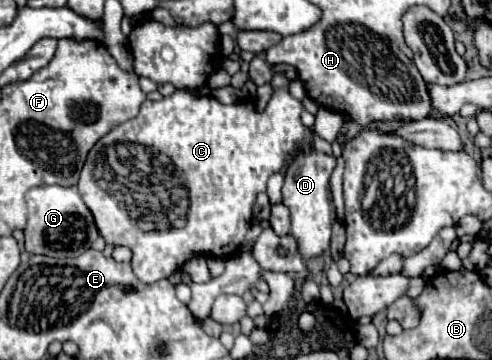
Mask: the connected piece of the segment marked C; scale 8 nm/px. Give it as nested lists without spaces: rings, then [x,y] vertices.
[[[274,72],[270,84],[272,98],[262,114],[256,112],[252,100],[226,106],[214,96],[196,96],[192,90],[176,90],[158,102],[146,100],[134,120],[110,130],[90,150],[78,192],[94,214],[100,236],[108,244],[132,248],[132,266],[142,282],[152,284],[170,276],[192,256],[230,260],[240,252],[252,222],[256,194],[266,190],[268,176],[282,170],[286,156],[298,148],[306,132],[300,122],[302,104],[288,92],[290,78],[284,72]]]

